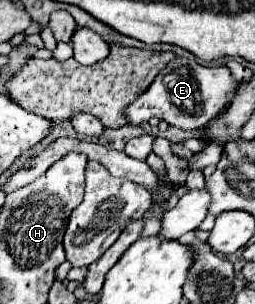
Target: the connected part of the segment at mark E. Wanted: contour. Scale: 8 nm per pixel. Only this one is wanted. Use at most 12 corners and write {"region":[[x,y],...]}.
{"region":[[174,58],[130,106],[158,118],[206,126],[236,90],[226,66]]}

